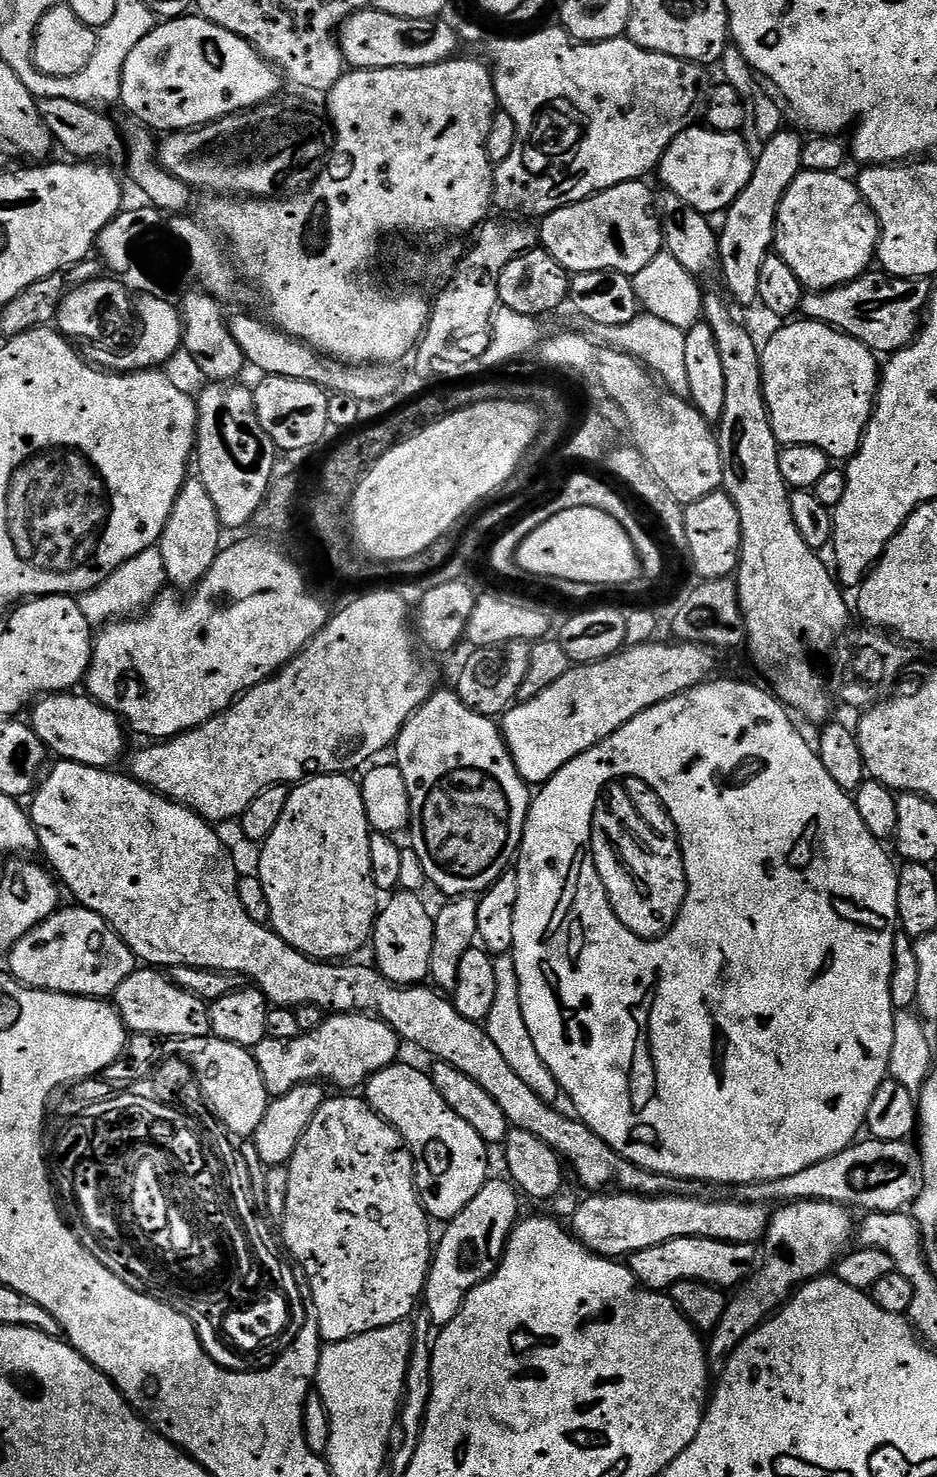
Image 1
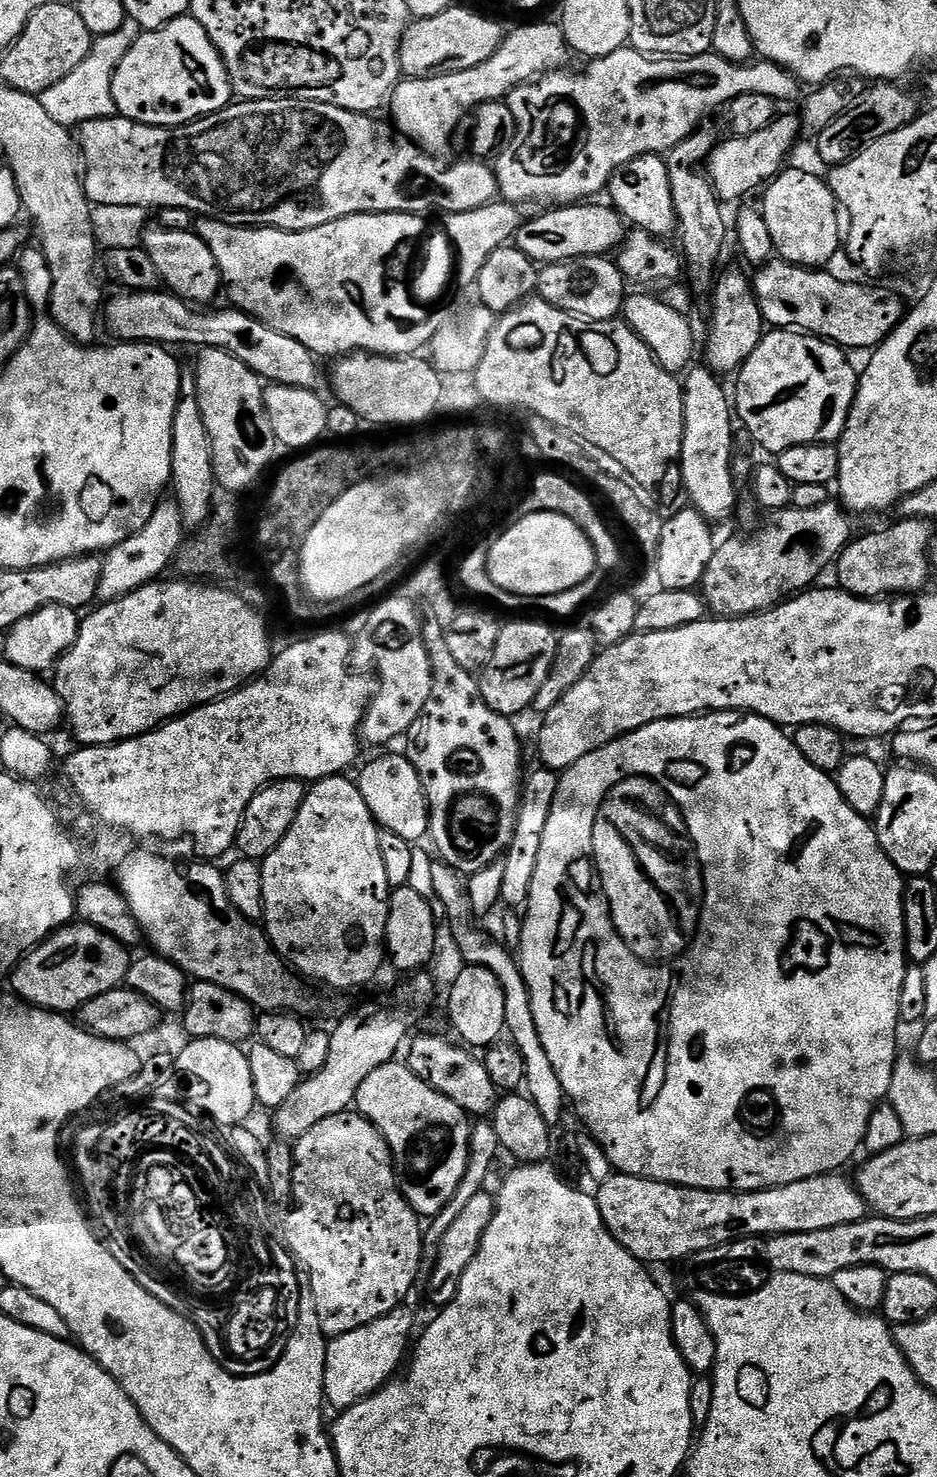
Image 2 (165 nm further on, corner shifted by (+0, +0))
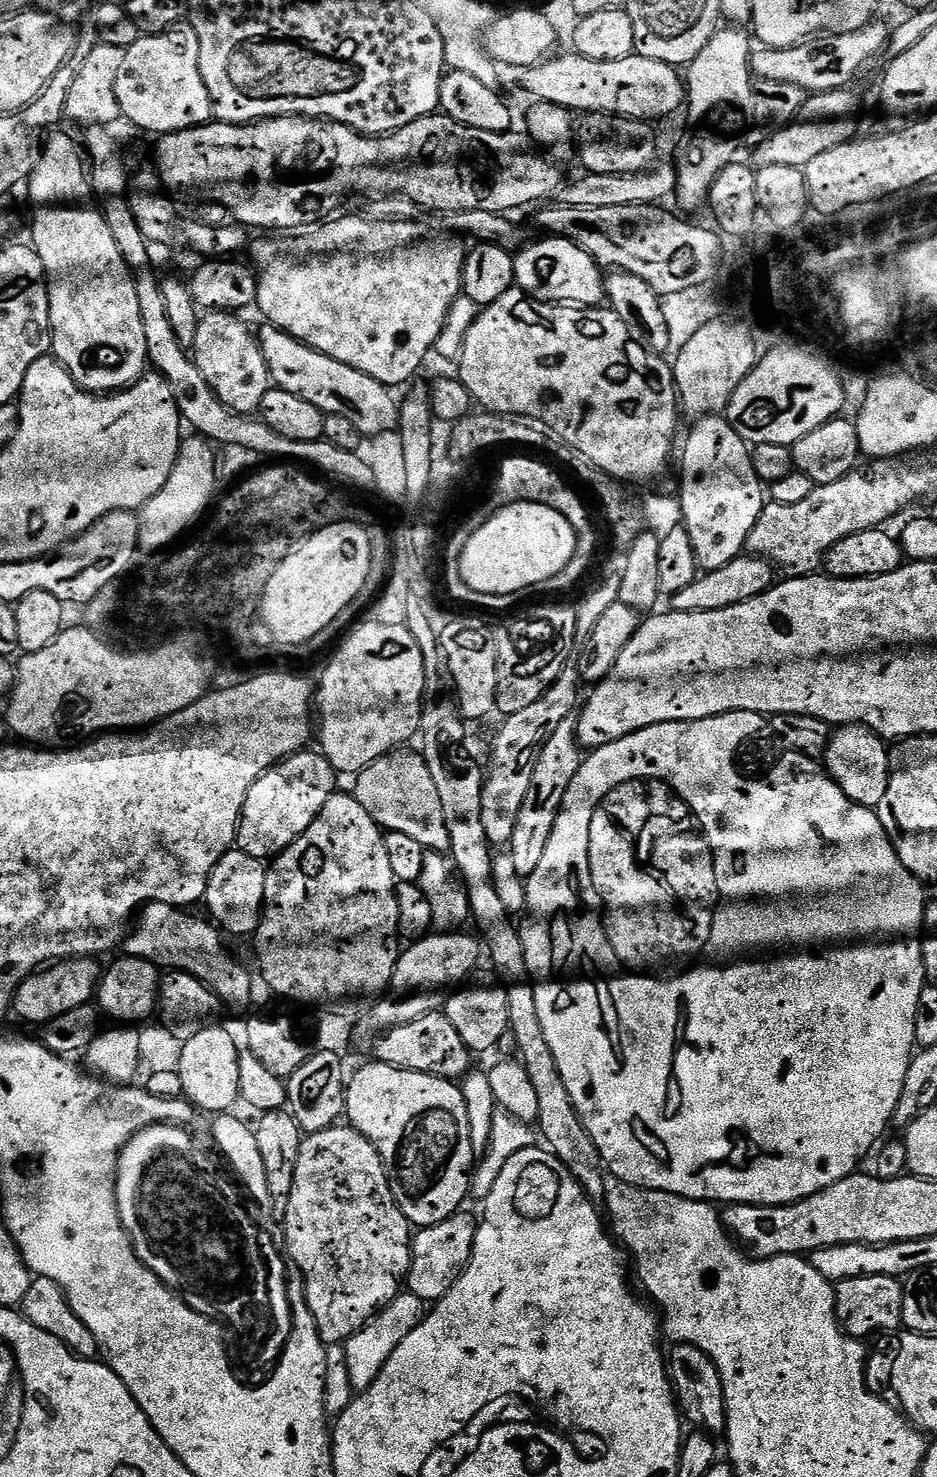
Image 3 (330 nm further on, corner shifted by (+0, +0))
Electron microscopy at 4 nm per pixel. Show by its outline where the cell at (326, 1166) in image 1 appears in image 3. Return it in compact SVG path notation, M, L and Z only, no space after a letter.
M333 1126L301 1139L298 1166L294 1170L294 1190L290 1190L290 1206L282 1222L284 1240L288 1243L287 1255L291 1263L302 1270L308 1305L325 1345L343 1345L400 1295L408 1279L414 1235L408 1219L396 1205L392 1187L388 1185L388 1171L376 1147L355 1128L340 1127Z

